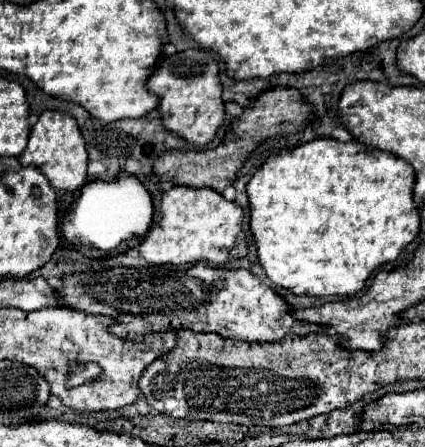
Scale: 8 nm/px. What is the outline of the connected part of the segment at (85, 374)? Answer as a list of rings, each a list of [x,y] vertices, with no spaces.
[[[71,363],[67,373],[67,387],[79,387],[91,379],[101,375],[101,367],[97,363]]]

